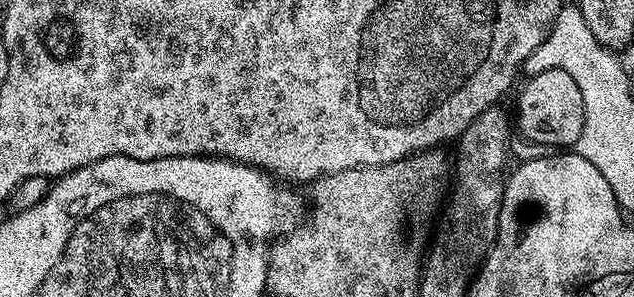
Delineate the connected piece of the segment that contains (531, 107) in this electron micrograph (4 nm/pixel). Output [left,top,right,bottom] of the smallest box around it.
[516,69,583,146]

